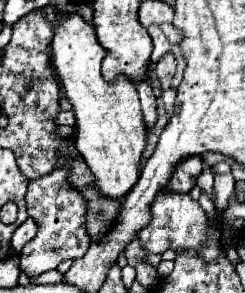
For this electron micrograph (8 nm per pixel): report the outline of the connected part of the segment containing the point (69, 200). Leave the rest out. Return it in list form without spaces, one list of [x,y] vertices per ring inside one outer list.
[[[55,169],[47,177],[29,181],[29,189],[25,195],[27,213],[37,223],[37,235],[23,247],[19,255],[19,267],[29,277],[37,277],[39,273],[57,269],[57,265],[65,259],[75,259],[89,249],[89,233],[85,223],[87,199],[83,193],[67,181],[67,169]]]

